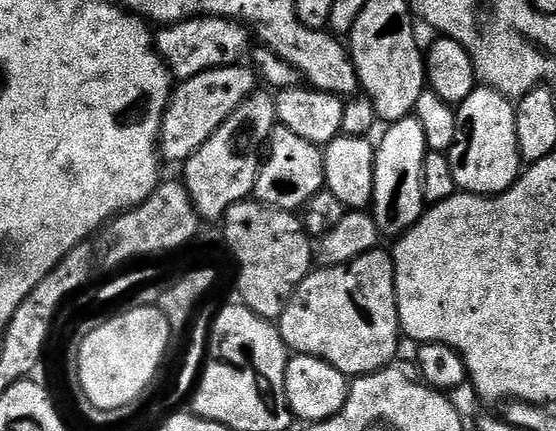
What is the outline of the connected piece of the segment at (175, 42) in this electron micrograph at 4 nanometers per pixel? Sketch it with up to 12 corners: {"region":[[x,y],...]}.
{"region":[[193,17],[154,34],[179,79],[230,67],[248,30],[223,17]]}

